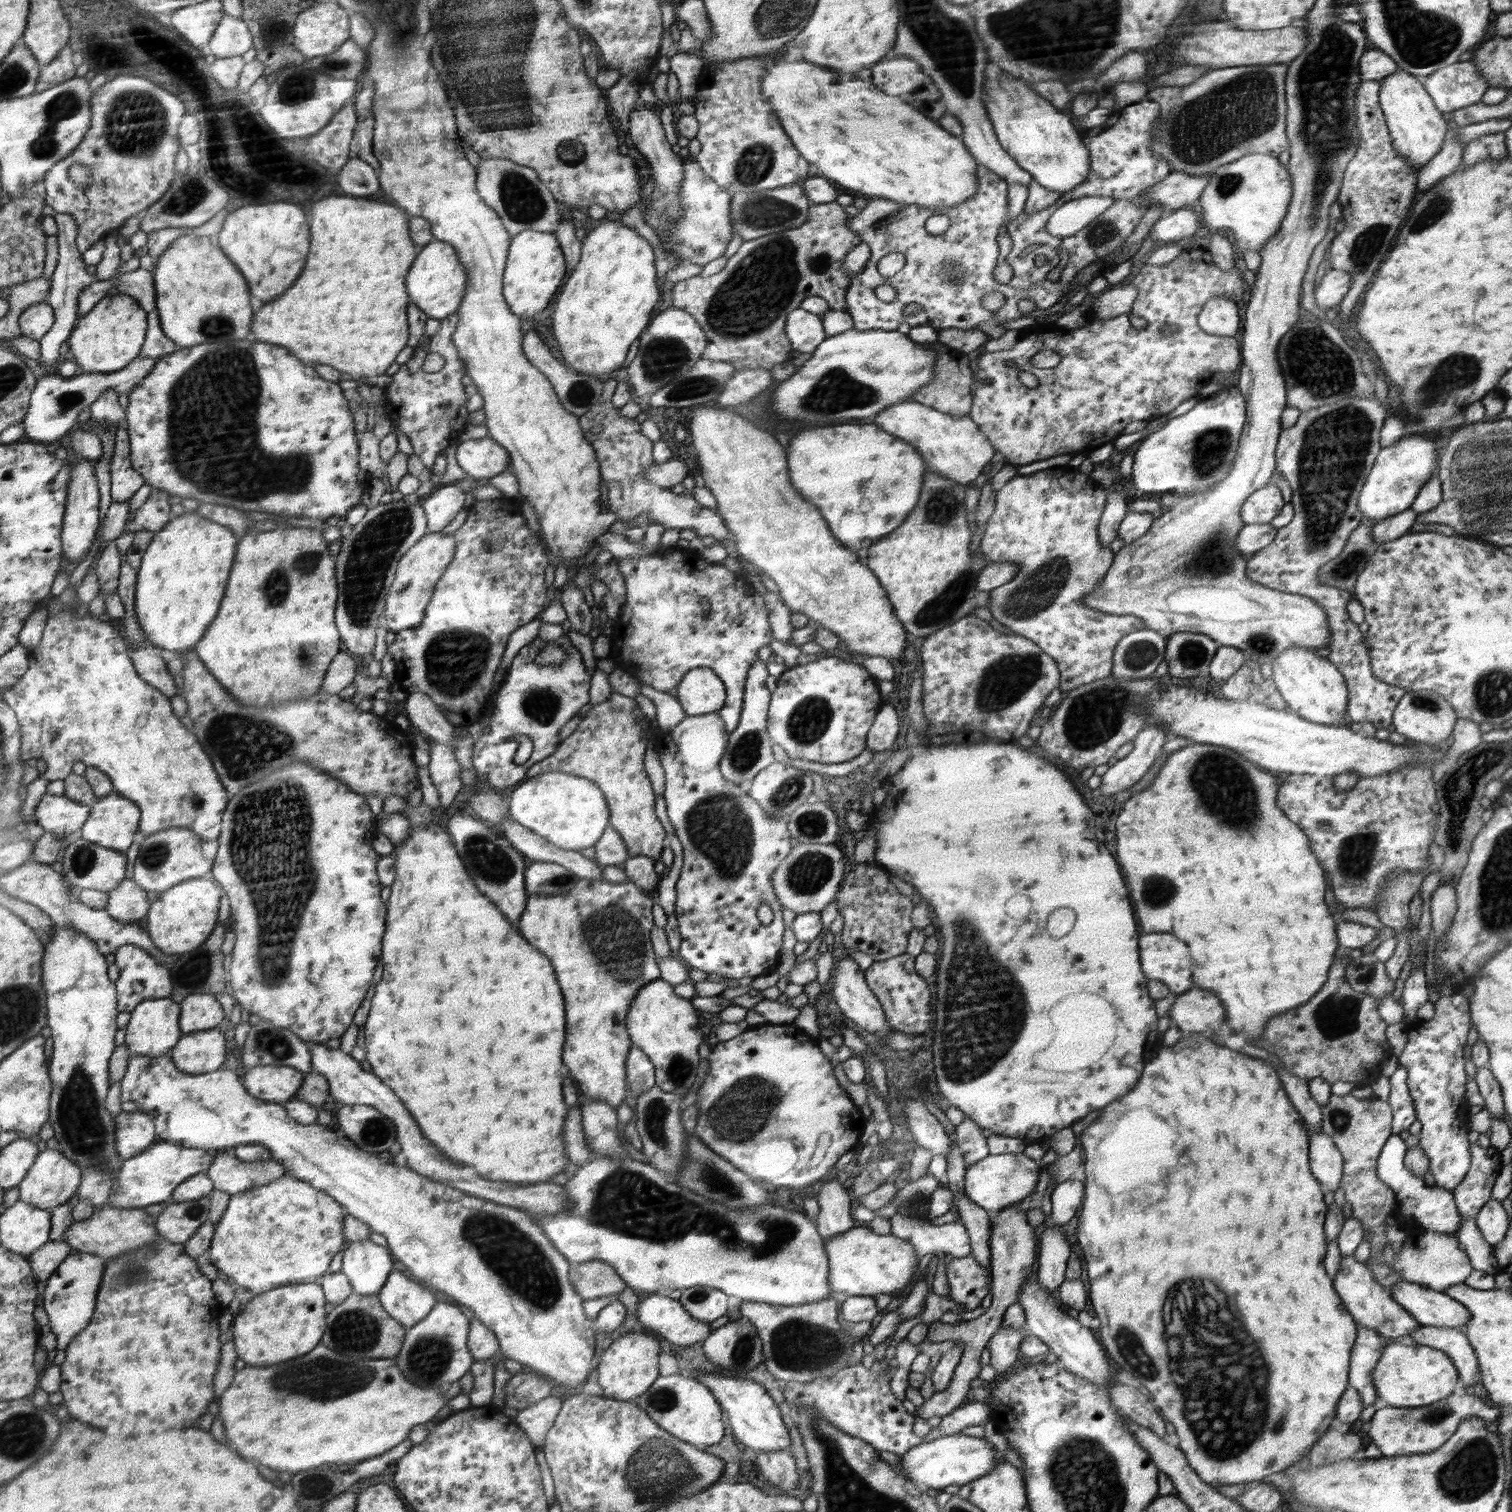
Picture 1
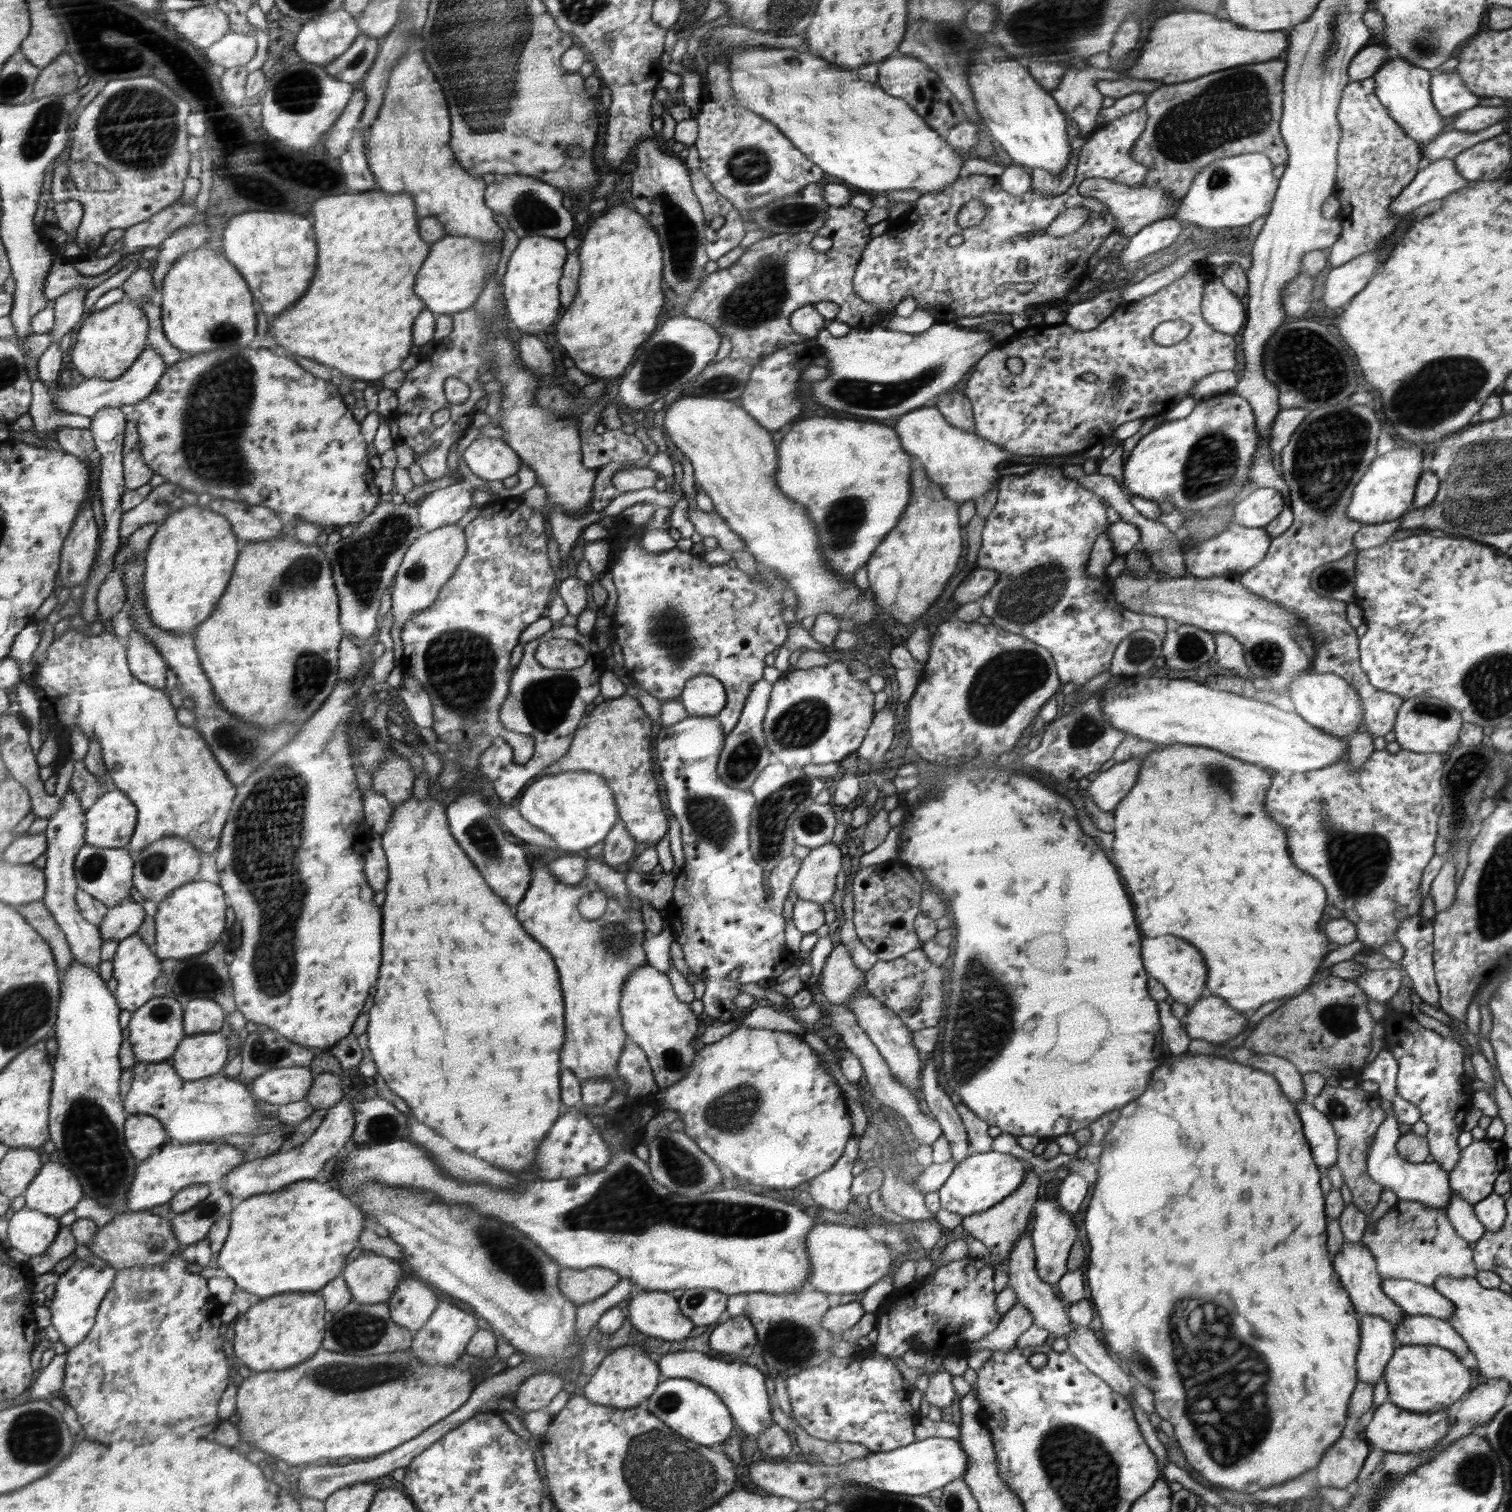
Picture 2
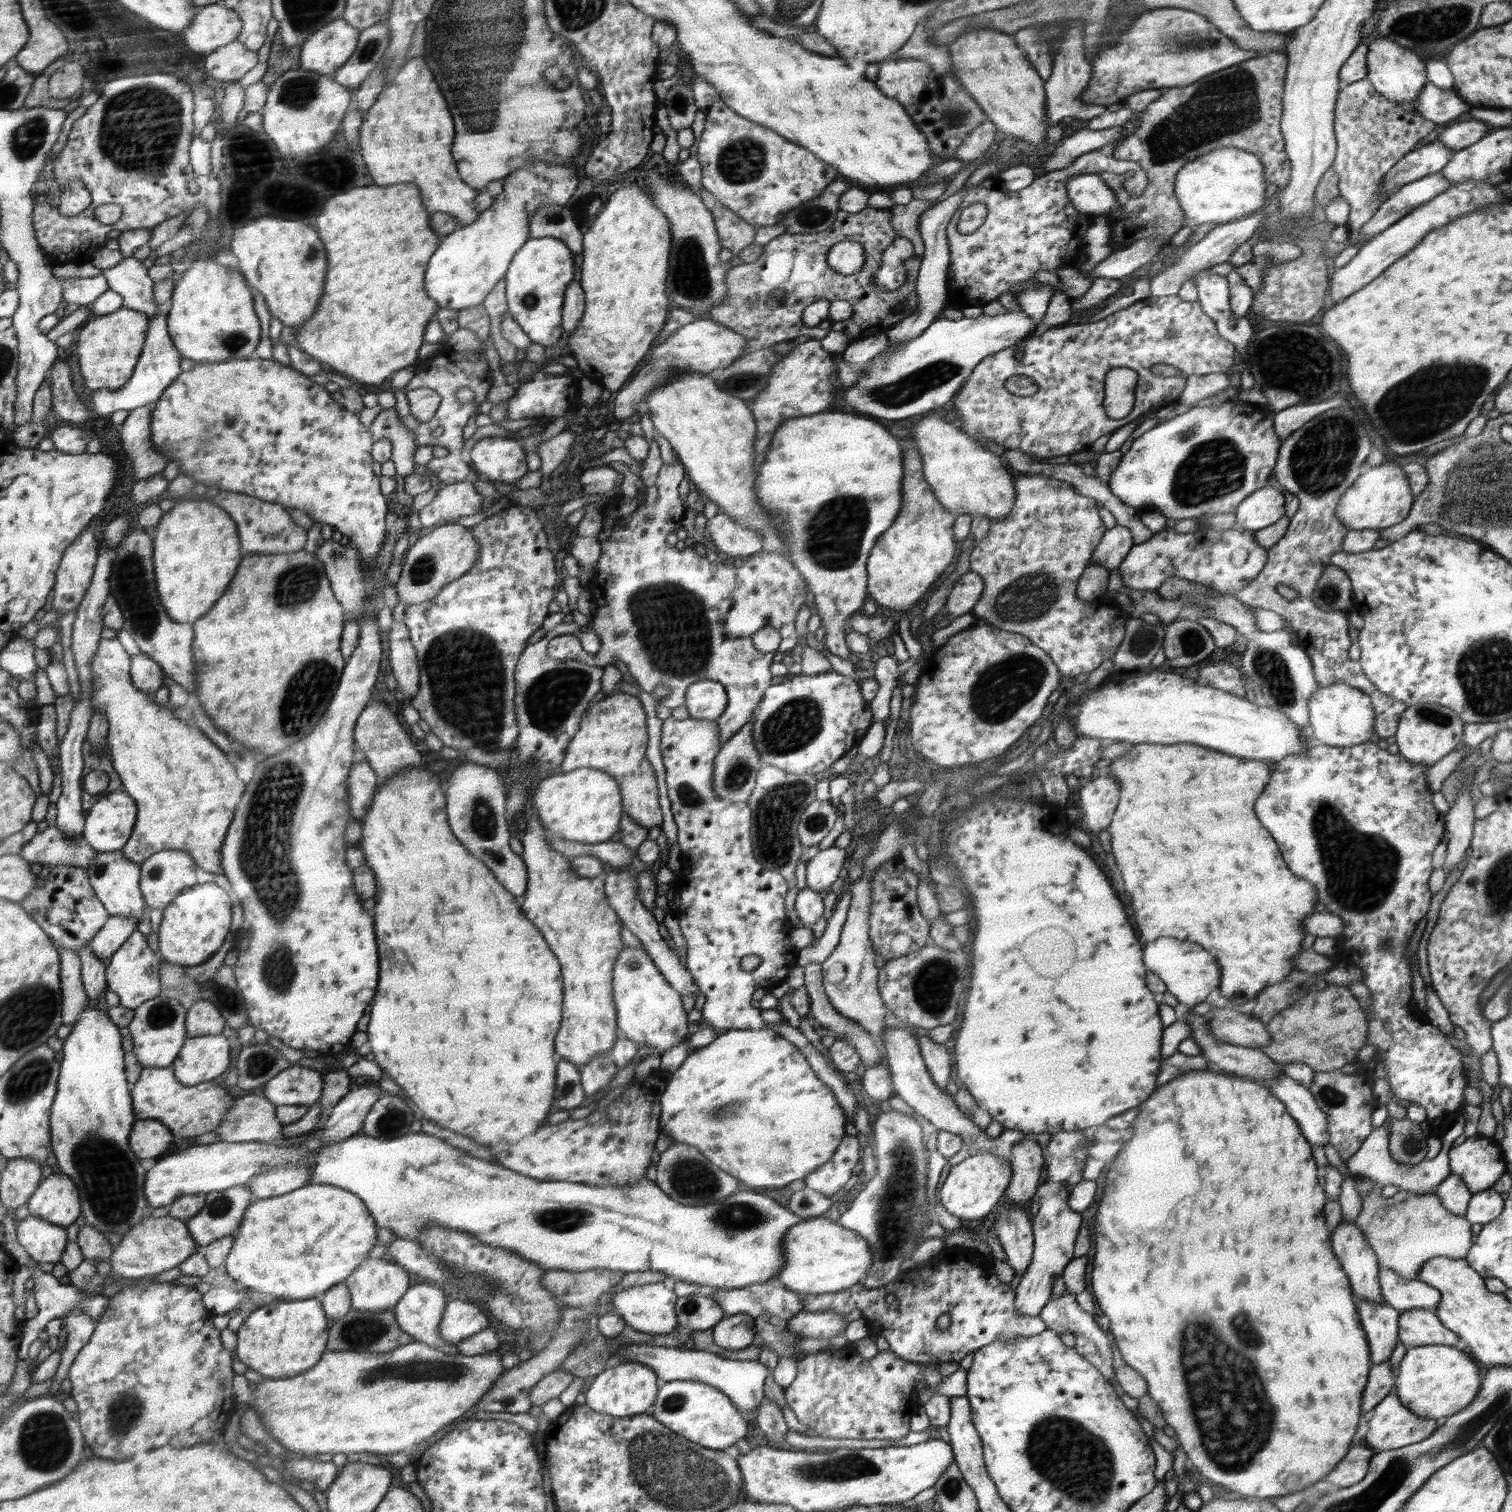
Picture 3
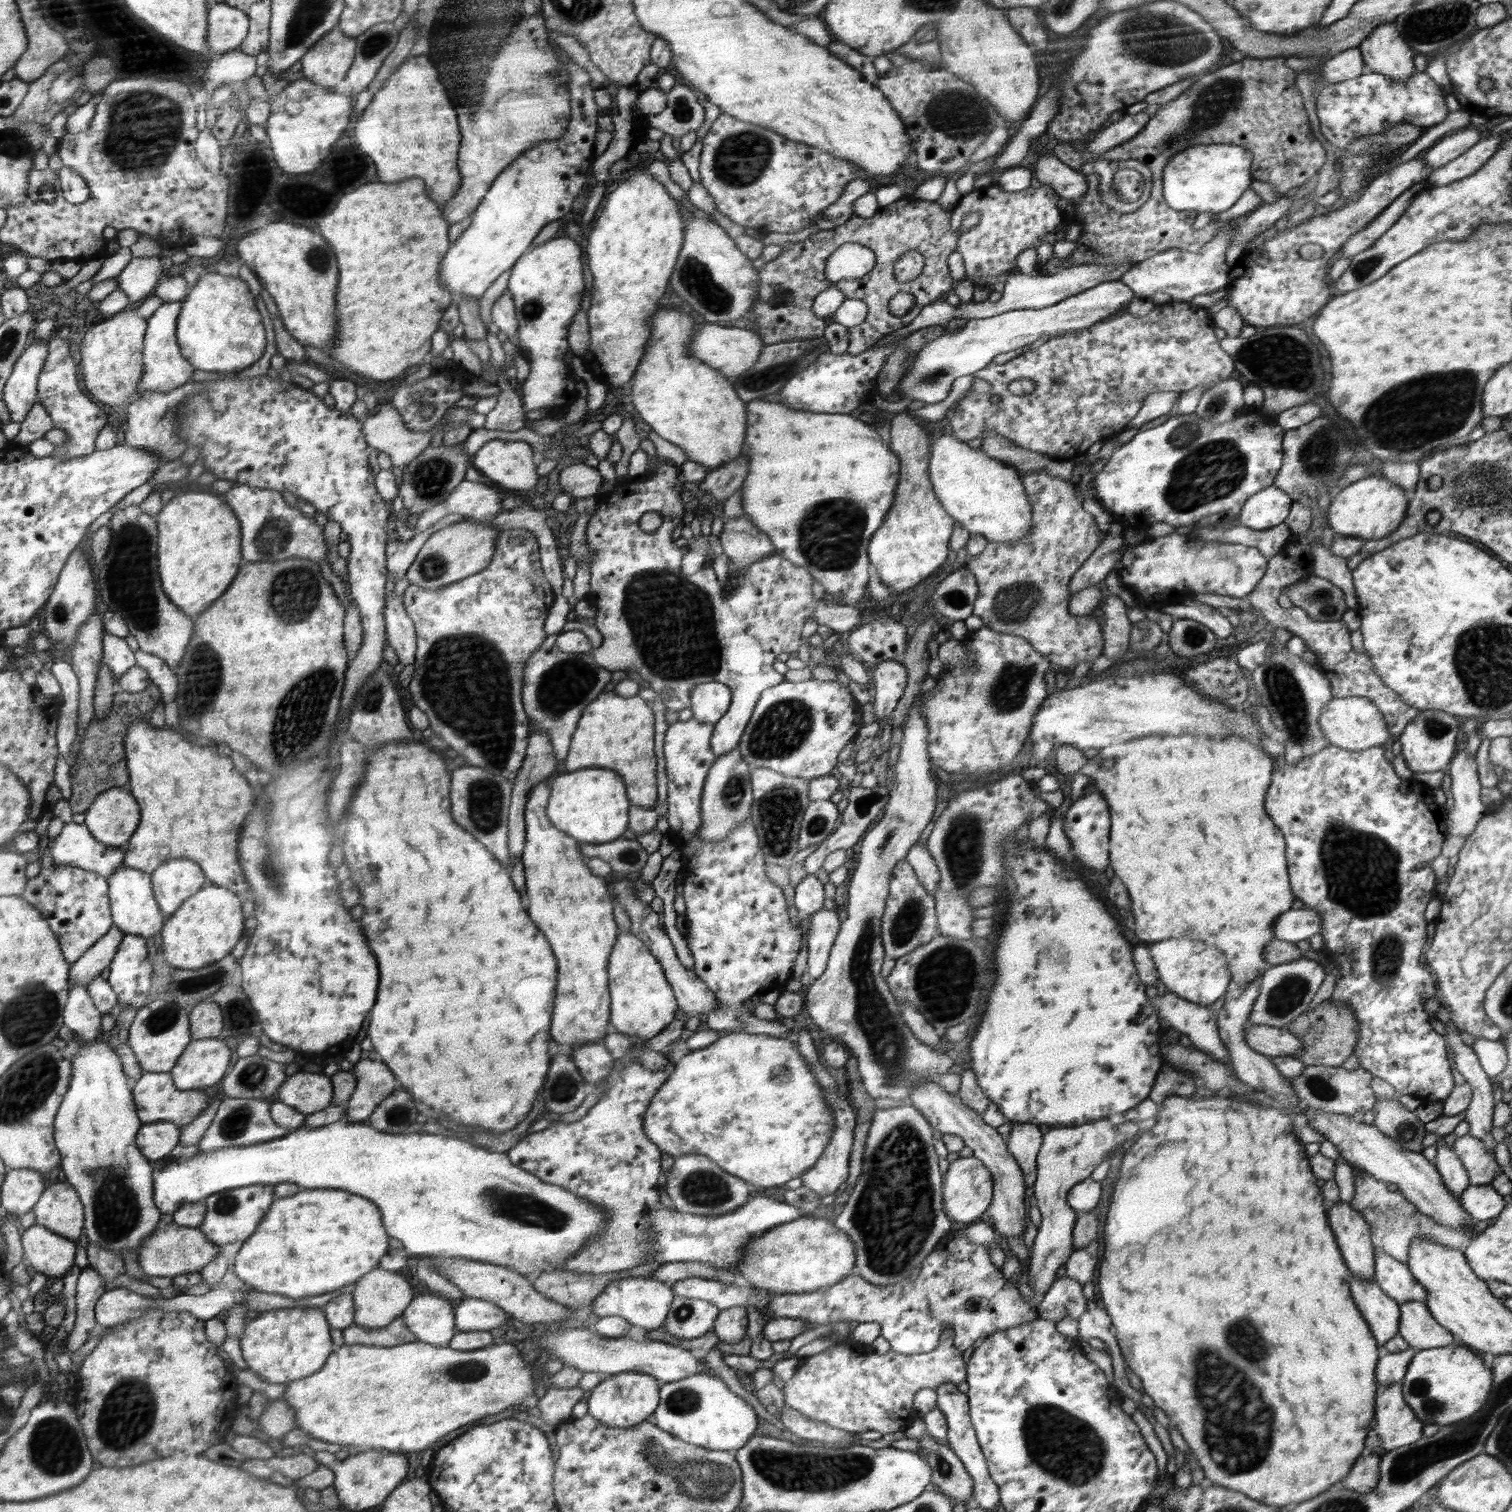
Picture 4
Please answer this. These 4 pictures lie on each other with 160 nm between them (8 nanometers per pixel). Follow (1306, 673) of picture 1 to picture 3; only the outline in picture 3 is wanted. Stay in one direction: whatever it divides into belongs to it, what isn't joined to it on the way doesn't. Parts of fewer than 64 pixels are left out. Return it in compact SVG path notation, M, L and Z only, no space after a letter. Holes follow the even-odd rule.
M1341 682L1319 686L1308 703L1310 734L1323 745L1352 747L1368 742L1375 733L1375 712L1371 698L1360 689Z

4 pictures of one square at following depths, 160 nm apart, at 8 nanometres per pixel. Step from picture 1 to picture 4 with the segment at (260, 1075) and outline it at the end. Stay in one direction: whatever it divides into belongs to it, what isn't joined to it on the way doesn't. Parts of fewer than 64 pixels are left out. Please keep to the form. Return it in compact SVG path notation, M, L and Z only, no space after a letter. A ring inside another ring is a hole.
M298 1070L284 1081L278 1094L282 1104L305 1115L315 1114L332 1105L334 1085L325 1074Z

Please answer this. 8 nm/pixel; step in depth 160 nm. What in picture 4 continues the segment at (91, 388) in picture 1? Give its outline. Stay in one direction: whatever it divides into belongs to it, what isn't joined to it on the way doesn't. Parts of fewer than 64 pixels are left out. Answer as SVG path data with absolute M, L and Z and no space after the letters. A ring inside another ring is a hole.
M181 301L164 303L164 306L159 308L156 314L149 319L149 331L145 347L147 368L145 368L143 382L141 382L139 386L139 395L133 396L129 404L136 402L146 391L172 392L175 388L191 382L190 377L197 368L192 366L192 364L182 356L176 338L176 325L181 306Z

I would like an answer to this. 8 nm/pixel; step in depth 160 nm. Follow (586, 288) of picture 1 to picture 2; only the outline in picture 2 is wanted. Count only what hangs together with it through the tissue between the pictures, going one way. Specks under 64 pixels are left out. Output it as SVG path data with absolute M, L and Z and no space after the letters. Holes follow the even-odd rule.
M623 203L604 212L588 232L580 232L578 292L572 308L564 314L564 320L556 326L558 342L564 346L568 356L576 362L576 368L587 375L607 380L616 380L630 366L638 346L656 330L658 316L664 304L660 290L662 278L662 248L655 226L636 210Z

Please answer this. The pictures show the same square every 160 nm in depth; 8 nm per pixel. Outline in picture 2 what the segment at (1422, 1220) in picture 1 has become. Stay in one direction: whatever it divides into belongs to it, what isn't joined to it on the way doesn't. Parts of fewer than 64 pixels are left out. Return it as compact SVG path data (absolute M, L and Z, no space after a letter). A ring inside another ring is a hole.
M1390 1111L1383 1122L1382 1128L1378 1128L1374 1134L1374 1140L1366 1157L1366 1170L1368 1176L1378 1184L1396 1193L1398 1200L1411 1200L1424 1203L1426 1206L1439 1208L1445 1211L1450 1200L1452 1190L1449 1185L1449 1174L1441 1169L1440 1163L1424 1162L1411 1163L1397 1153L1396 1143L1401 1137L1394 1111Z

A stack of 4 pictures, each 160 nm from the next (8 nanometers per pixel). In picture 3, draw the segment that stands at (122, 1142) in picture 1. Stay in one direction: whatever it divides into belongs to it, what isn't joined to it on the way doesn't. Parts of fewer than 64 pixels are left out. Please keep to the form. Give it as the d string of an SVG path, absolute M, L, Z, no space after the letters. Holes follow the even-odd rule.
M156 1119L138 1120L131 1144L136 1154L144 1160L162 1158L172 1151L172 1129Z

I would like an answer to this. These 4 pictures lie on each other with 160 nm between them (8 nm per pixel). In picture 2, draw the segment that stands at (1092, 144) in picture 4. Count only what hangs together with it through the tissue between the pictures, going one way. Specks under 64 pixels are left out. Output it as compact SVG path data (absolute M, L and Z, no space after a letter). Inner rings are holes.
M1081 136L1075 137L1071 142L1071 155L1068 157L1067 166L1061 170L1061 175L1055 177L1051 172L1043 168L1029 170L1033 189L1040 194L1058 196L1062 194L1075 179L1080 149L1087 143L1087 139Z

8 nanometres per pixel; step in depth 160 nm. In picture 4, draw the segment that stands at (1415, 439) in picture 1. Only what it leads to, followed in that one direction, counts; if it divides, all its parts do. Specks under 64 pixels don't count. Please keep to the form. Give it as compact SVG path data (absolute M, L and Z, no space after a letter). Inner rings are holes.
M1374 475L1358 480L1344 488L1328 509L1328 527L1337 536L1358 537L1368 540L1378 540L1392 534L1402 524L1406 516L1410 495L1384 477Z

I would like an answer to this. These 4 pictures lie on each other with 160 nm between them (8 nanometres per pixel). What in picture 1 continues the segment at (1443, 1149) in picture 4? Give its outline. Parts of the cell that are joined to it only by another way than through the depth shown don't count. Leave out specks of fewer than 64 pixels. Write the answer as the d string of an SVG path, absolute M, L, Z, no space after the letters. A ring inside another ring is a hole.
M1463 1218L1462 1226L1455 1235L1459 1242L1464 1244L1473 1270L1489 1272L1493 1275L1498 1274L1499 1266L1497 1266L1495 1258L1493 1258L1493 1246L1483 1239L1474 1219Z

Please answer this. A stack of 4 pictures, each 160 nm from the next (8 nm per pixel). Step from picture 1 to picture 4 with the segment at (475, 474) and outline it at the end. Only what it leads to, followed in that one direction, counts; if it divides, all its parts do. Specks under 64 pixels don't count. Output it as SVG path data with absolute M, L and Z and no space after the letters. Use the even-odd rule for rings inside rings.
M493 439L486 442L471 458L482 475L492 479L501 490L532 492L538 482L532 448L524 441Z

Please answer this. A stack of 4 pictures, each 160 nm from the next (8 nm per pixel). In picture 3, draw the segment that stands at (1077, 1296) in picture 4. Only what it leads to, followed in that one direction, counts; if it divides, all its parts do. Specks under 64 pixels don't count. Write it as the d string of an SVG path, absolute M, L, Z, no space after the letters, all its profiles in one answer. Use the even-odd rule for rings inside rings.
M1066 1290L1061 1296L1058 1296L1058 1298L1050 1300L1043 1310L1040 1311L1039 1316L1047 1324L1048 1329L1055 1330L1059 1334L1064 1334L1064 1332L1073 1334L1074 1338L1076 1338L1074 1348L1076 1348L1084 1358L1091 1361L1104 1376L1107 1376L1110 1382L1115 1380L1113 1369L1114 1357L1111 1346L1109 1345L1108 1335L1100 1329L1093 1313L1081 1309L1081 1306L1076 1300L1076 1294Z

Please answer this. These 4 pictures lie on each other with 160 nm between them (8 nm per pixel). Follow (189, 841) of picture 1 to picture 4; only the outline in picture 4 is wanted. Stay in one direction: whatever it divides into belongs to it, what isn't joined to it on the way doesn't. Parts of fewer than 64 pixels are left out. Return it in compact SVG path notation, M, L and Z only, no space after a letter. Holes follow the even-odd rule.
M173 858L153 873L155 893L167 920L208 882L196 861Z

